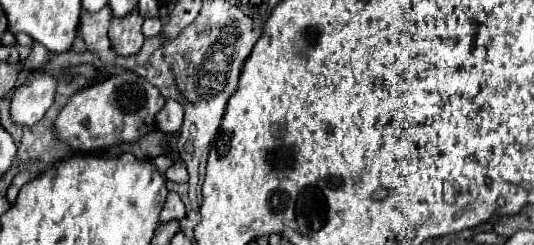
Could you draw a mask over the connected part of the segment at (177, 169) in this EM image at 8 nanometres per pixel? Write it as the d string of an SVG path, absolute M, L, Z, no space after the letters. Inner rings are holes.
M175 159L173 165L165 171L165 177L175 181L175 183L183 183L187 181L187 169L185 169L185 163L181 163L181 159Z

